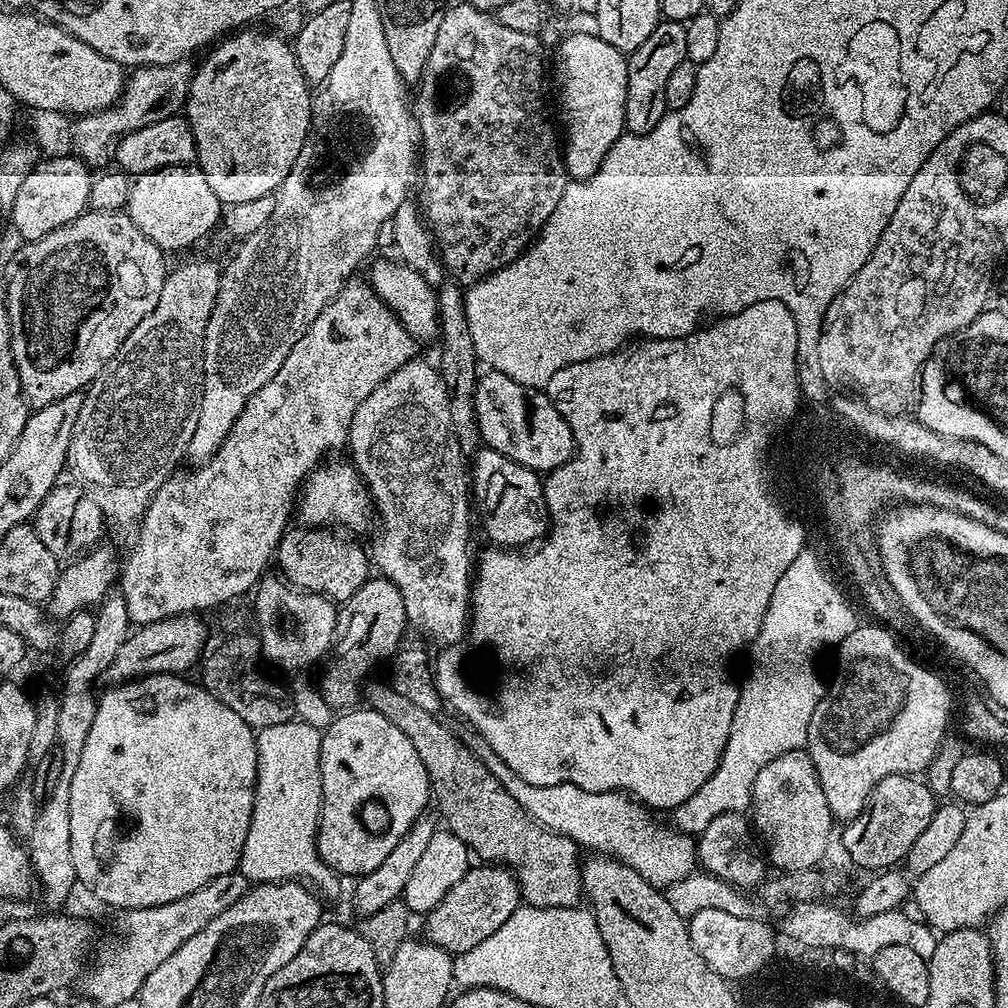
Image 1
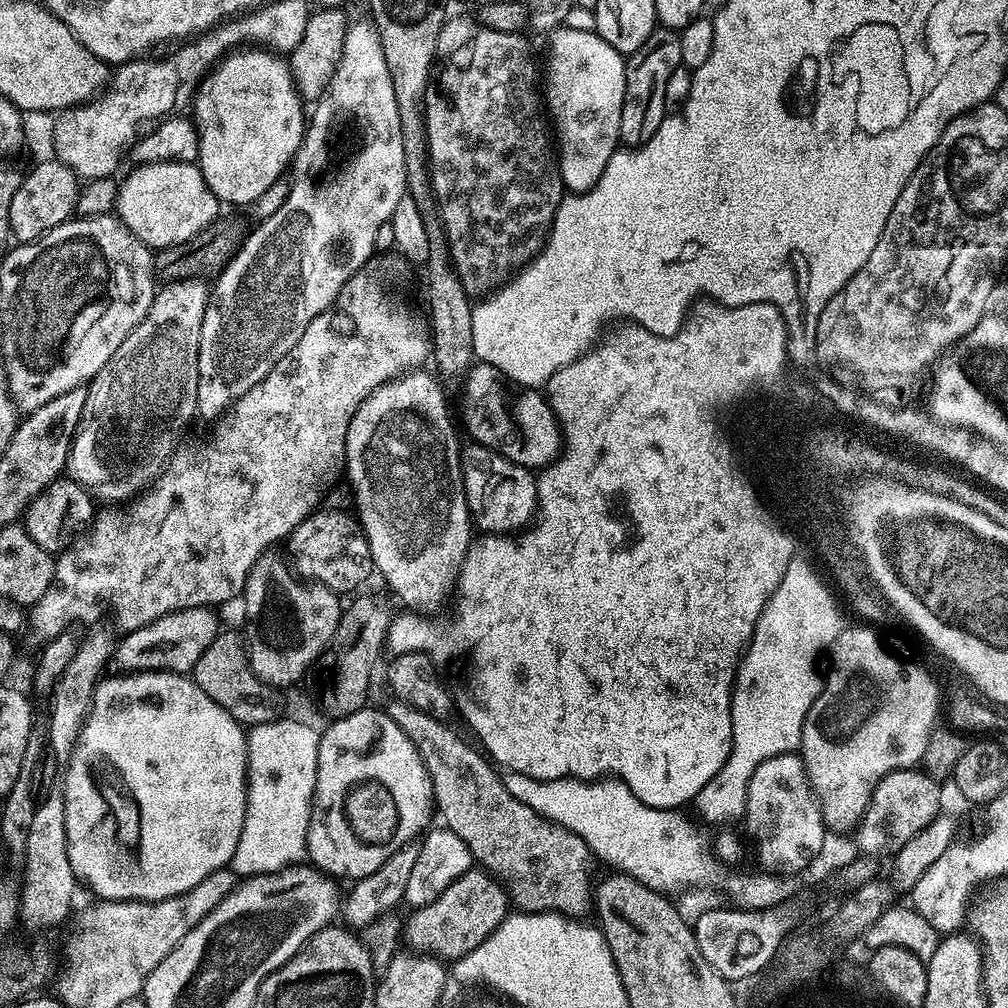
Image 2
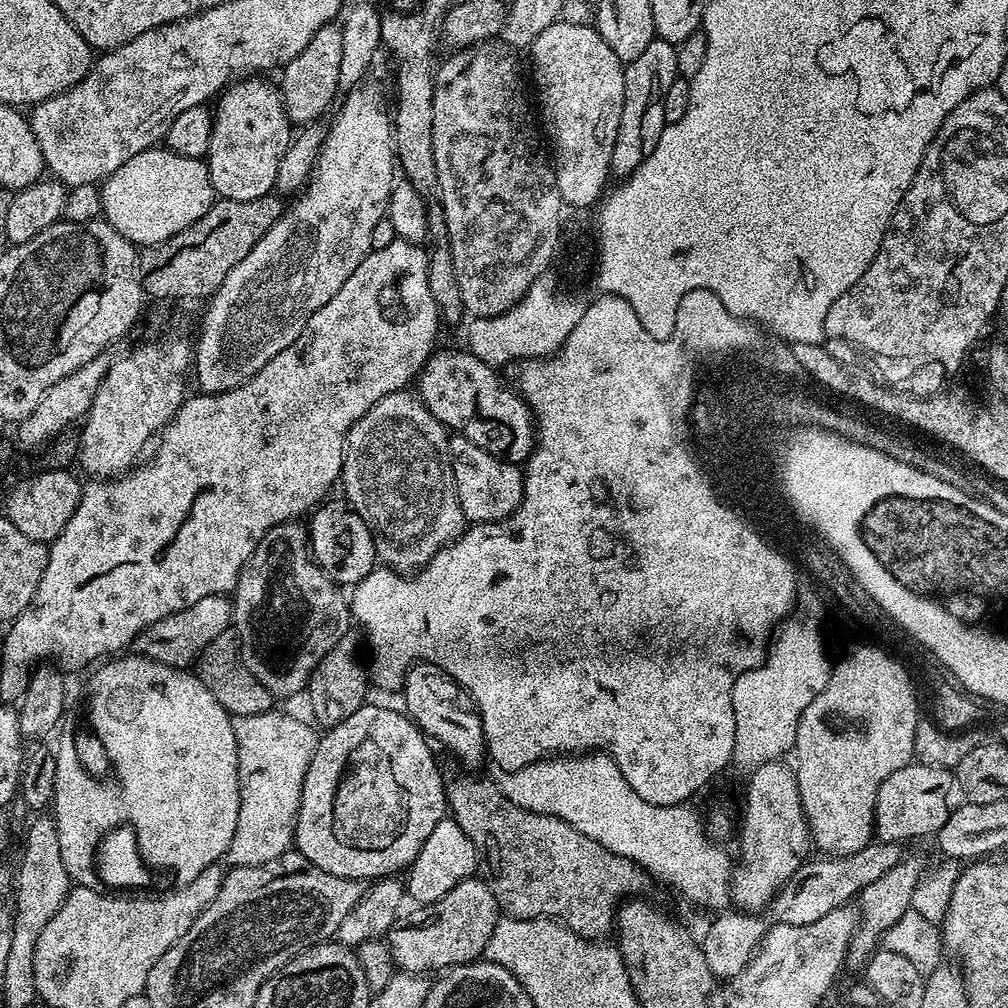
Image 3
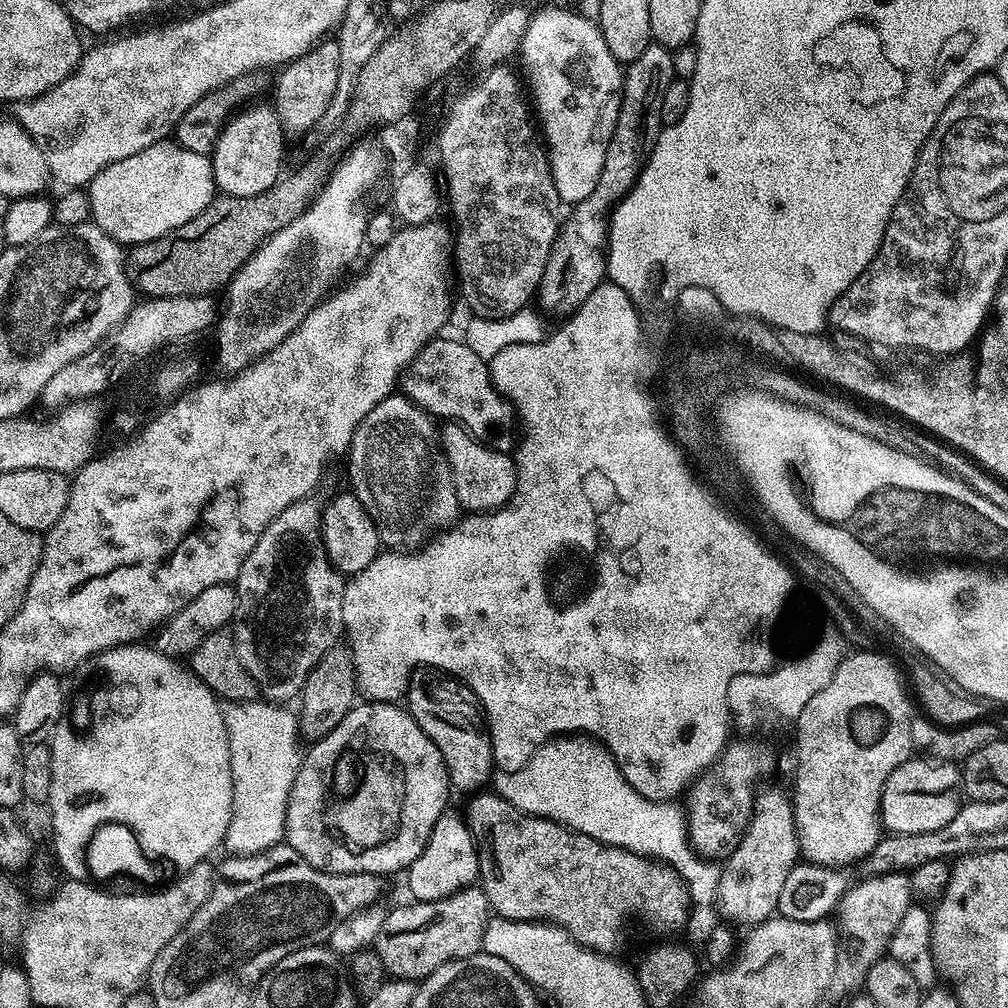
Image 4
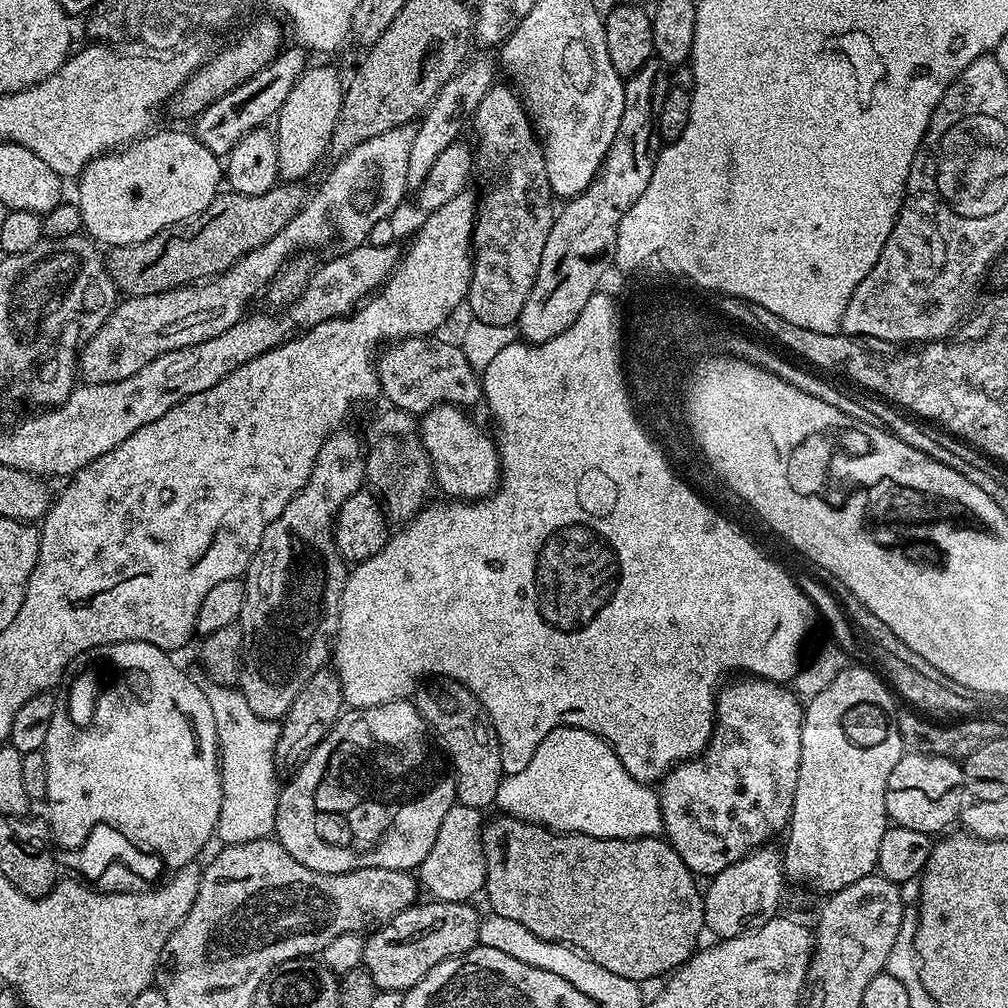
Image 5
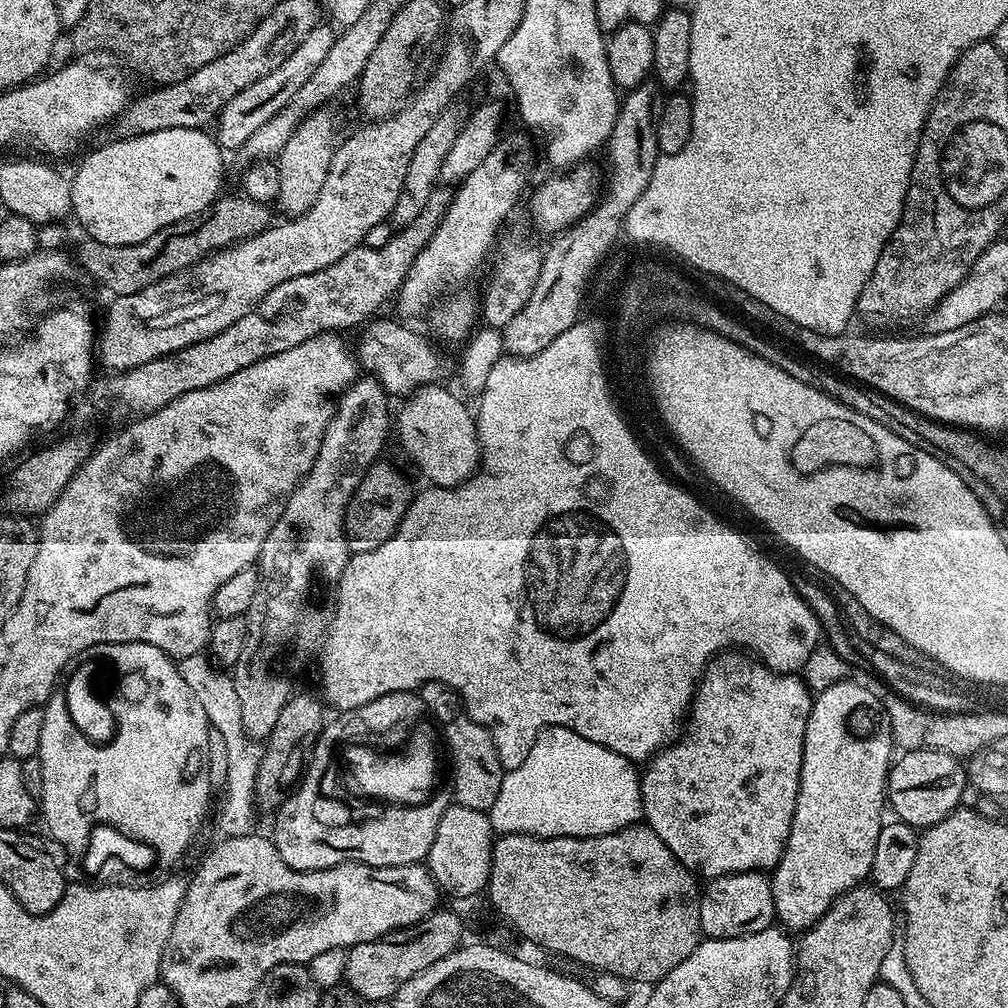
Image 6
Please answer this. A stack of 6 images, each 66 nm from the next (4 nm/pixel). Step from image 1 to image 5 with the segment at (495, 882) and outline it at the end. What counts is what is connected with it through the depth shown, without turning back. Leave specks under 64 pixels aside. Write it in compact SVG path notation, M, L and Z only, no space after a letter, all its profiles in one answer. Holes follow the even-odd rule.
M429 899L428 904L417 902L411 908L402 910L394 918L379 925L364 941L363 967L370 974L377 989L381 992L402 992L414 987L438 962L449 960L455 956L461 956L477 947L480 938L481 913L476 913L475 903L472 902L442 902L441 900Z

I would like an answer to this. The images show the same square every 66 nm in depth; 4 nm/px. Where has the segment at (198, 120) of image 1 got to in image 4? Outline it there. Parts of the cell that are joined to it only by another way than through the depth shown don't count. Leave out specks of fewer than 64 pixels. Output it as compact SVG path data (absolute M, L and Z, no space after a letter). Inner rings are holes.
M275 107L251 108L235 115L225 125L210 153L217 189L225 196L262 194L270 190L282 175L280 167L284 164L286 133L276 116Z

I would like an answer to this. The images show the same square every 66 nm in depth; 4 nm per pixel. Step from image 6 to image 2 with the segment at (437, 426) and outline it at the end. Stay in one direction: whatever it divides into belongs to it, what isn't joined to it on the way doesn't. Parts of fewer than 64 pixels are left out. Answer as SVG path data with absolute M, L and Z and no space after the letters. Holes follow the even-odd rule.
M475 442L465 443L461 447L460 469L468 511L481 533L515 534L535 517L536 476L529 469L518 466L491 448L483 448Z

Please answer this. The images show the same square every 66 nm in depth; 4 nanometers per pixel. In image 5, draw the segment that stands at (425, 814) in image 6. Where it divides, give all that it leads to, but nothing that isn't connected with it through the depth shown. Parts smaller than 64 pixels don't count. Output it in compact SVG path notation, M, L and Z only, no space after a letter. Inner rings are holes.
M351 710L345 711L337 720L335 726L322 738L318 747L313 748L304 757L300 768L292 776L289 784L285 783L280 789L280 801L276 807L276 827L274 829L275 839L280 845L302 866L310 870L318 870L322 874L342 874L343 872L353 872L359 868L389 868L390 870L419 869L420 863L430 854L430 846L434 846L434 838L438 838L438 826L442 826L442 818L446 818L446 810L457 803L456 799L456 777L452 774L436 774L438 778L450 778L442 786L438 786L432 794L428 794L422 802L404 808L398 820L394 820L396 828L390 830L388 838L380 846L376 854L370 854L368 860L358 860L358 858L330 858L330 832L324 830L324 824L318 824L318 816L314 814L314 790L316 790L316 778L322 774L326 758L330 754L330 748L340 740L348 728L348 724L354 720L354 713Z

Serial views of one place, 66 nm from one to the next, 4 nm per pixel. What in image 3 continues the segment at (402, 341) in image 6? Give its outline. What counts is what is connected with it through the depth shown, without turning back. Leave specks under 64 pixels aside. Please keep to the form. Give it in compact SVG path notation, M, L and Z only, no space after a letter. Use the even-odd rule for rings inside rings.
M437 347L421 368L418 395L421 402L453 433L470 438L474 446L493 452L501 460L520 466L536 446L538 429L532 411L519 392L500 381L493 365L482 362L473 352Z

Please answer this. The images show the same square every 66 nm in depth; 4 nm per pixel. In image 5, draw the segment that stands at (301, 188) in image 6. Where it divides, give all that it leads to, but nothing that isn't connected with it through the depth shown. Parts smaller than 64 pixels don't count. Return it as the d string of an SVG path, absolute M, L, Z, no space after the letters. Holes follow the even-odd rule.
M320 64L317 68L309 66L296 79L286 102L282 102L280 111L274 117L281 181L307 181L307 176L319 166L320 159L329 155L334 126L338 122L343 101L342 80L340 84L339 74L328 64Z

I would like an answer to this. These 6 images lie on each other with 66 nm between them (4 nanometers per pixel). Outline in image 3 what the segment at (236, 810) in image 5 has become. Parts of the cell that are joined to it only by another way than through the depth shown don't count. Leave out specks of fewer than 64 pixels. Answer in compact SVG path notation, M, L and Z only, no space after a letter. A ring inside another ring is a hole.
M279 710L233 719L232 729L238 746L240 805L236 833L226 853L231 867L258 866L293 847L302 782L318 743L317 733L312 733L313 725L308 724Z

